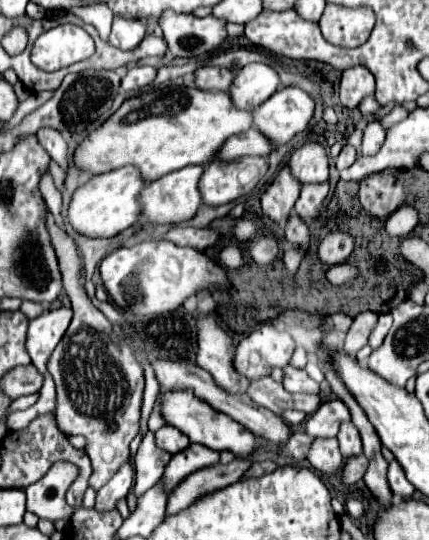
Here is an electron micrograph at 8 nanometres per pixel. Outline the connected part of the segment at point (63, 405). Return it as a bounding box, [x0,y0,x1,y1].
[48,213,144,491]

